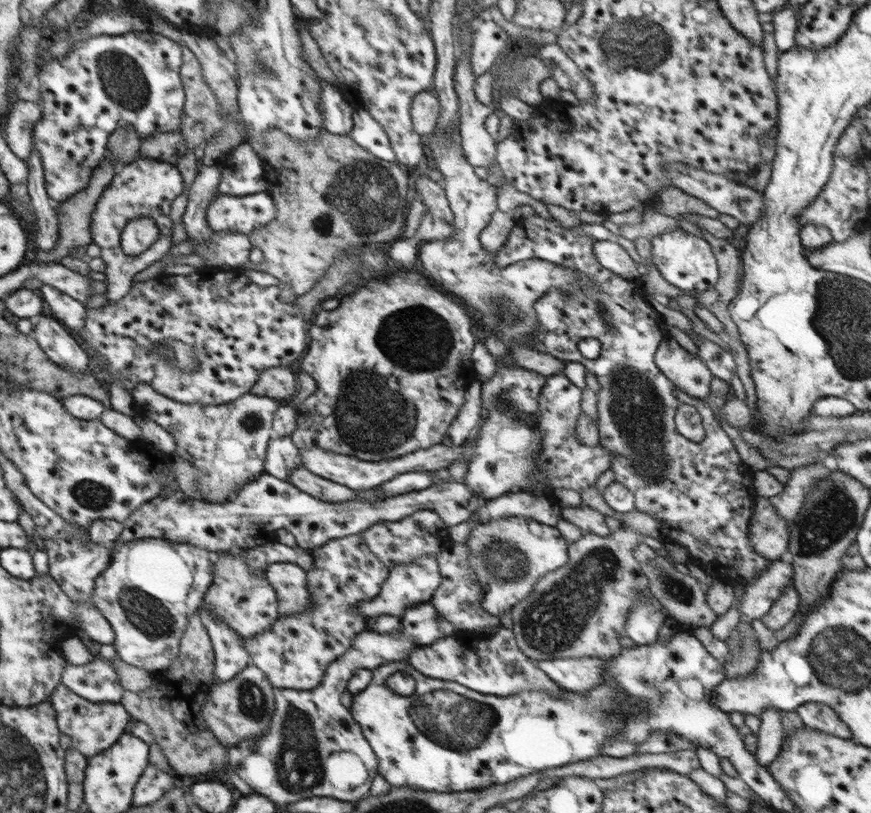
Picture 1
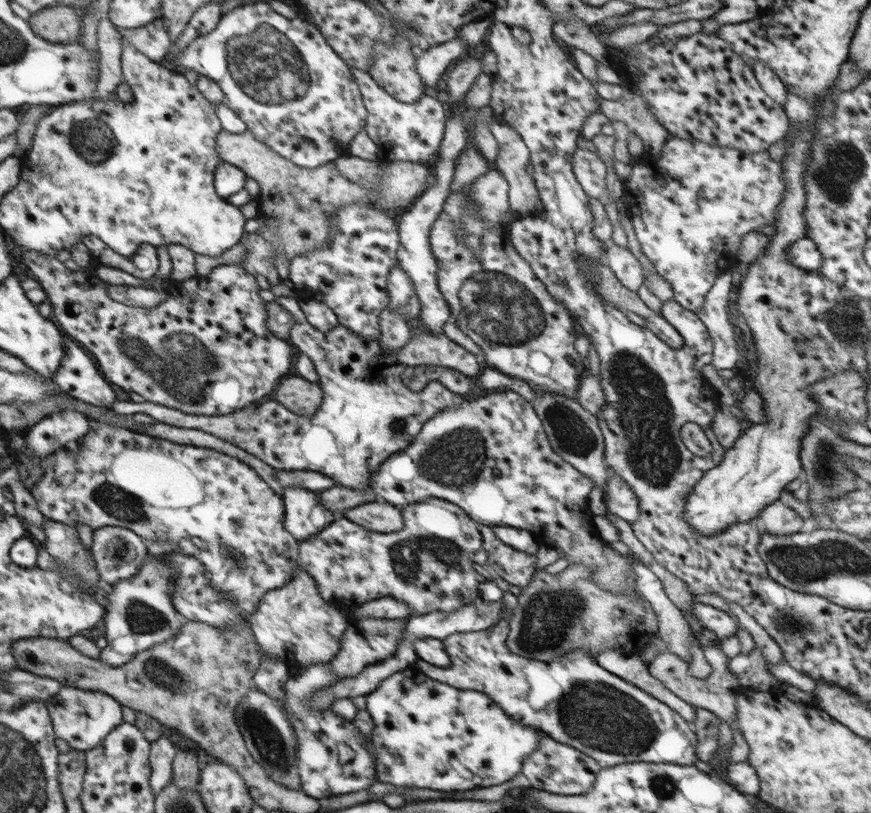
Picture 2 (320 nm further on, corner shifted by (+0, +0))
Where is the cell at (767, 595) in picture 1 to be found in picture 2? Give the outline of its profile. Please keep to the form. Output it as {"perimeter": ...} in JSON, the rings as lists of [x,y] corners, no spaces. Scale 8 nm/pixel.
{"perimeter":[[[696,602],[692,605],[691,610],[694,619],[700,625],[704,625],[704,629],[714,633],[720,640],[729,638],[737,632],[736,622],[722,610]]]}

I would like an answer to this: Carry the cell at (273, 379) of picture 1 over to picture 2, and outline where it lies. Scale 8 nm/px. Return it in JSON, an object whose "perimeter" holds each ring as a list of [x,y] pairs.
{"perimeter":[[[285,376],[276,389],[276,401],[296,415],[312,417],[322,404],[323,390],[302,377]]]}

